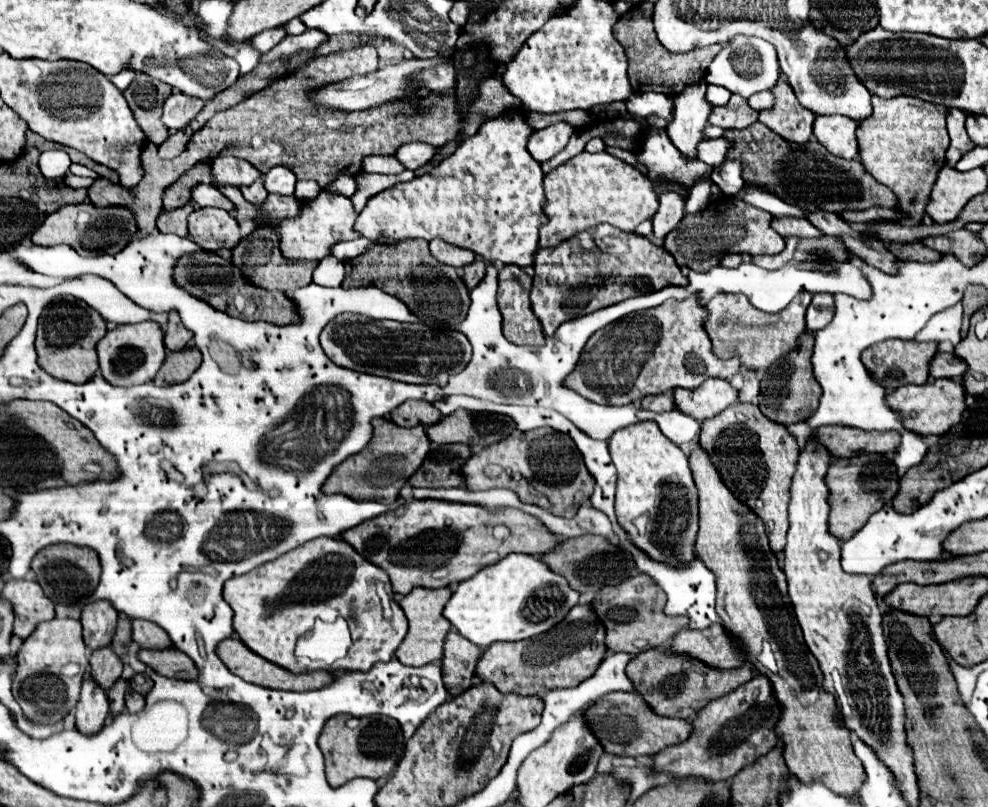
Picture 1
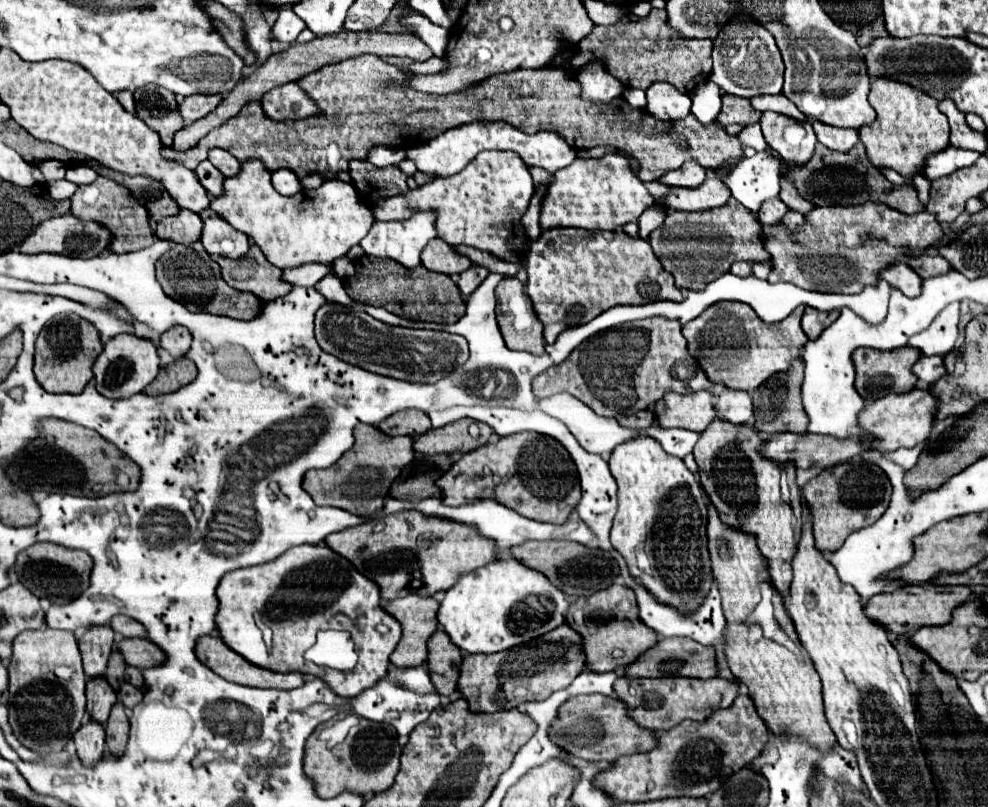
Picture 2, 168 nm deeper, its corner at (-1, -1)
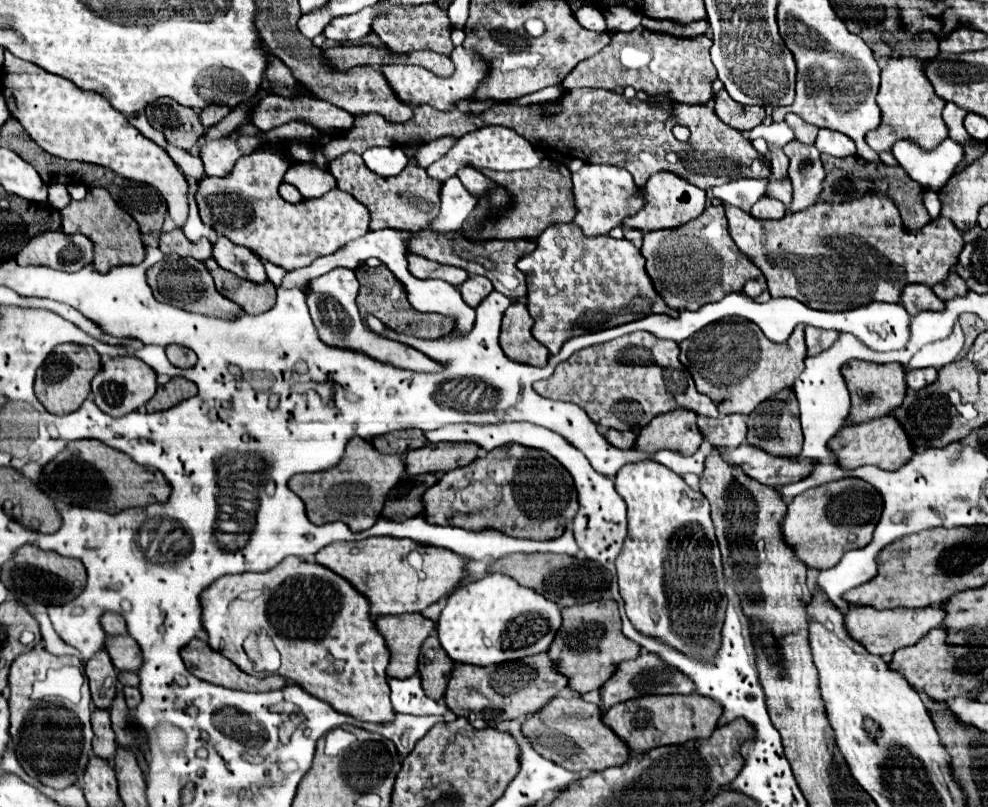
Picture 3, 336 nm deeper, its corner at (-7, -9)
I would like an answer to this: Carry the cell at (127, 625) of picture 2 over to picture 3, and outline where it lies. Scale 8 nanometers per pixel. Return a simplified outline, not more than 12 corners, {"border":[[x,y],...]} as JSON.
{"border":[[116,613],[102,617],[108,635],[128,635],[124,617]]}

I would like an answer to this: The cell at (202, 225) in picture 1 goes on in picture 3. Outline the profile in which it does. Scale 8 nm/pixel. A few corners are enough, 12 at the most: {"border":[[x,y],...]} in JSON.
{"border":[[218,237],[212,257],[226,271],[266,281],[262,261],[246,247]]}

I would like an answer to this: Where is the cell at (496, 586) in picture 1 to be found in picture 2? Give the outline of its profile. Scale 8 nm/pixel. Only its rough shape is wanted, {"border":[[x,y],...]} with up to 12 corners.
{"border":[[516,559],[462,575],[438,623],[498,653],[564,623],[566,595]]}

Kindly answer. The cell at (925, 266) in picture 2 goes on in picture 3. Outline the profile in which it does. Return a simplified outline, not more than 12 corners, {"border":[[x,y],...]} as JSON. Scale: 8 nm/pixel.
{"border":[[956,273],[946,281],[934,285],[934,291],[942,301],[966,293]]}

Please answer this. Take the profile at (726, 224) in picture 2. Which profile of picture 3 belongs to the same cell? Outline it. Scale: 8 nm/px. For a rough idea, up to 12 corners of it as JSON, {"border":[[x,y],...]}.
{"border":[[724,205],[644,235],[656,291],[700,309],[762,271]]}

